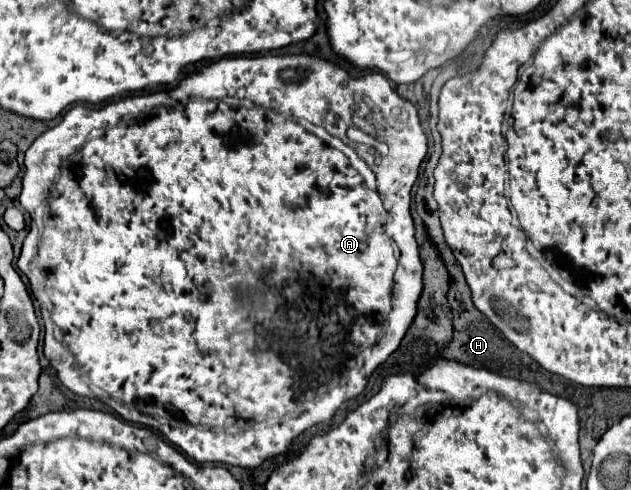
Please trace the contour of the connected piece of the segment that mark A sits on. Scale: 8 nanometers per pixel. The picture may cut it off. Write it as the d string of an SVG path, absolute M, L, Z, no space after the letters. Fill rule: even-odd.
M267 54L267 56L223 58L223 60L215 62L215 64L207 66L207 68L201 68L199 72L187 76L187 78L185 78L177 88L173 88L171 92L155 92L155 94L129 96L129 98L123 98L123 100L119 100L119 102L107 104L107 106L103 106L103 108L73 106L73 108L63 116L63 120L61 120L55 128L49 128L47 132L43 132L43 134L31 144L31 148L25 152L25 168L27 168L27 170L25 170L25 176L23 176L23 190L21 190L21 196L19 196L21 206L23 206L27 212L35 212L35 210L45 202L45 198L49 196L49 186L51 186L51 182L57 178L57 182L55 182L55 192L53 192L53 196L49 198L49 204L47 204L47 210L45 210L45 230L43 230L43 234L41 233L41 235L36 234L33 230L29 231L24 239L22 251L17 261L19 270L29 278L30 289L34 297L37 298L39 302L43 302L43 300L49 300L49 302L51 302L51 308L45 306L45 308L49 310L51 320L47 320L47 310L41 308L41 312L43 312L43 324L45 324L45 344L43 344L43 354L45 354L45 358L47 358L49 364L57 370L59 380L61 380L71 392L75 392L75 394L79 394L79 396L99 398L101 402L105 402L107 406L111 406L123 420L135 422L135 424L145 424L145 426L149 426L149 428L161 432L171 444L179 446L179 448L181 448L189 458L193 458L195 462L215 462L215 464L229 464L229 466L241 466L241 468L257 468L257 466L261 466L261 464L263 464L265 460L269 460L269 458L275 458L275 456L279 456L279 454L285 454L285 452L289 450L289 446L293 444L293 440L299 438L307 428L317 426L317 424L321 424L321 422L329 422L329 420L333 418L335 410L337 410L343 402L347 402L347 400L359 396L359 394L365 390L365 384L367 384L371 372L377 368L377 364L383 364L383 362L389 358L389 354L393 354L393 352L397 350L401 338L405 336L407 328L411 326L411 322L413 322L413 318L415 318L415 314L417 314L417 300L419 300L421 290L423 290L423 264L421 264L421 258L419 258L419 244L417 244L417 240L415 240L415 224L413 224L413 216L411 216L411 188L413 188L413 184L415 184L415 180L417 180L417 176L419 176L419 166L421 166L421 162L423 162L425 156L427 156L427 148L429 148L429 146L427 146L427 136L425 136L425 130L421 128L421 120L419 120L419 112L417 112L415 104L411 104L409 100L405 100L403 96L399 96L399 94L395 92L395 88L391 86L391 82L387 80L387 76L383 76L381 72L369 72L369 74L363 74L363 76L351 76L347 70L343 70L343 68L337 66L335 62L323 60L323 58L319 58L319 56L309 56L309 54L293 54L293 56L289 56L289 54L285 54L285 56ZM353 112L361 112L361 116L365 116L365 118L377 122L377 138L389 146L387 163L377 164L378 160L376 159L376 154L367 154L367 158L365 158L367 162L365 162L359 154L355 154L355 150L353 150L351 146L347 146L347 144L343 142L343 140L347 140L347 126L353 124L353 120L351 119L351 117L353 118ZM93 128L105 128L105 130L103 130L103 134L101 134L99 138L89 138L87 132L91 132ZM347 158L351 160L351 164L353 164L359 172L349 164ZM317 294L329 294L329 320L327 320L327 316L325 316L323 312L315 312L315 314L313 314L313 310L309 310L309 300L317 298ZM255 310L257 310L257 348L255 348ZM353 310L355 310L355 314L359 316L359 320L363 320L363 324L369 324L369 326L353 326ZM383 318L387 318L387 326L385 326L385 328L383 328L383 324L381 324ZM313 320L315 320L315 370L313 370ZM51 322L53 322L53 326L57 326L57 328L61 330L63 342L67 342L67 347L63 343L59 343L59 340L55 338L55 334L51 336ZM299 340L311 340L311 350L301 348L301 342L299 342ZM289 364L301 364L301 366L299 366L299 372L297 372L293 366L289 366Z

